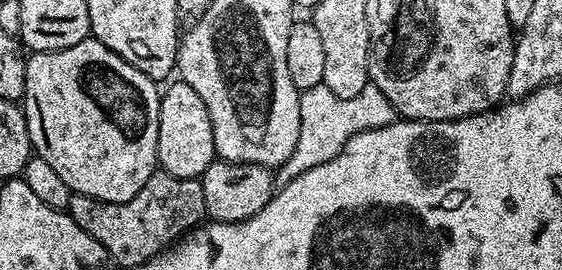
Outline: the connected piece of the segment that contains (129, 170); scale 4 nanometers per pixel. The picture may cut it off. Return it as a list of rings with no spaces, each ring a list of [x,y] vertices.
[[[94,38],[65,50],[31,52],[26,62],[21,107],[34,155],[45,158],[72,193],[105,202],[129,202],[157,170],[160,85]]]

